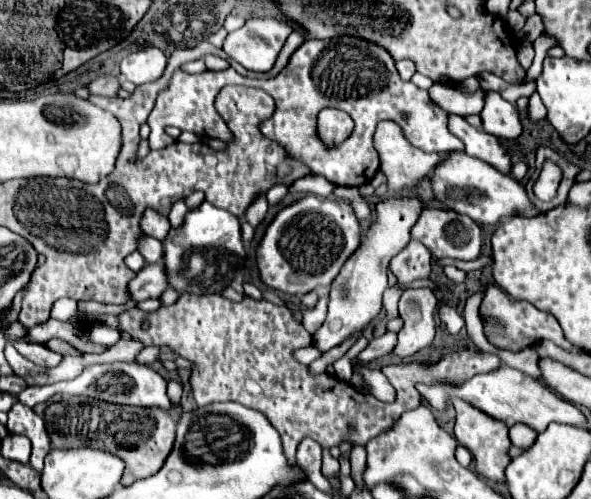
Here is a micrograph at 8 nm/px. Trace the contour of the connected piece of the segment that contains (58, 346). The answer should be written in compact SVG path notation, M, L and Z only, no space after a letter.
M53 338L46 342L46 346L54 352L57 352L63 356L66 355L72 355L72 356L81 356L83 352L77 350L70 344L66 343L65 341L62 341L58 338Z

